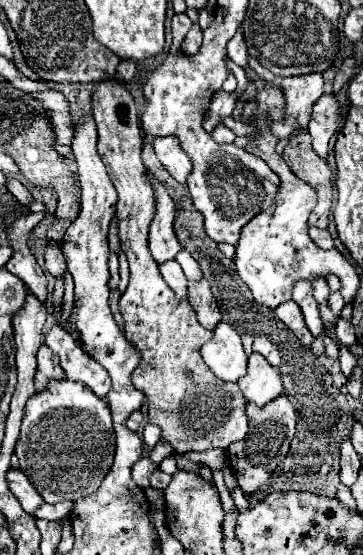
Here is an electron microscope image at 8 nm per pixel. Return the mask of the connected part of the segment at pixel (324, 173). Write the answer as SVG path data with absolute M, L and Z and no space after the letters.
M308 132L296 134L284 148L282 158L290 170L316 190L316 206L308 218L308 226L326 228L332 208L332 170L324 158L312 150L312 138Z

